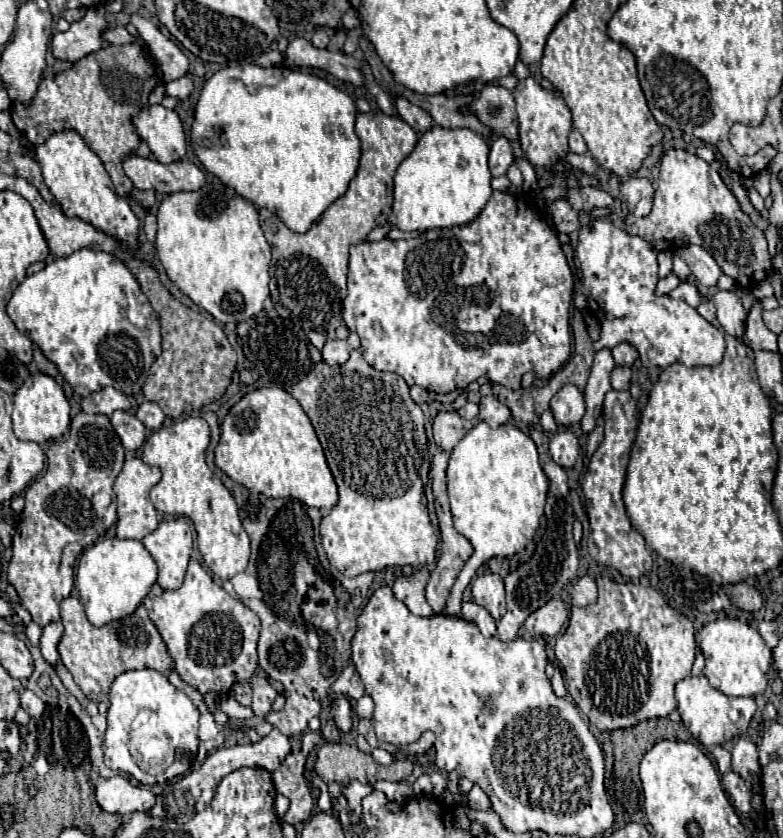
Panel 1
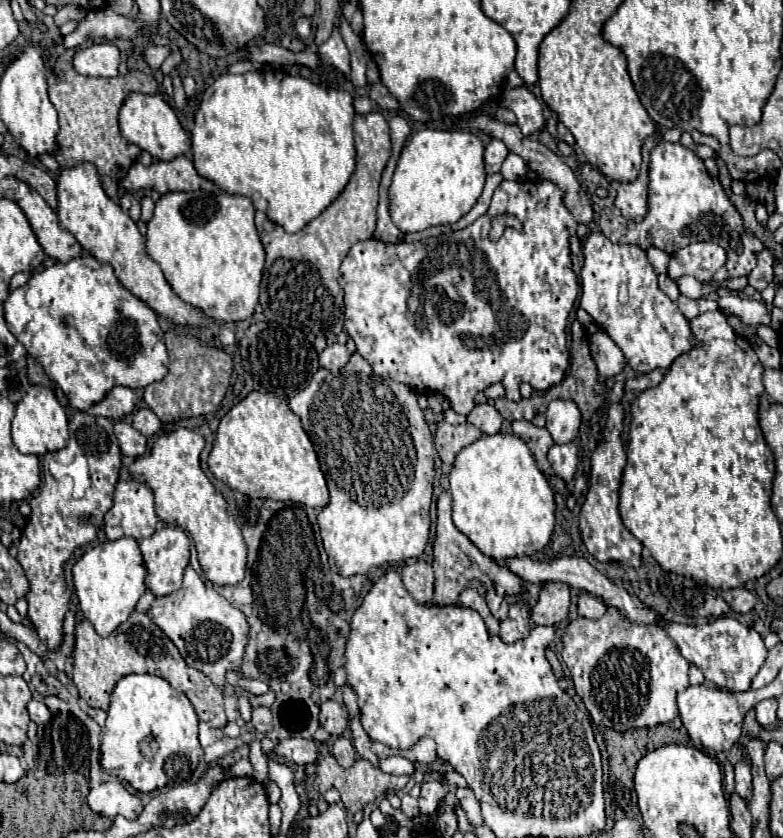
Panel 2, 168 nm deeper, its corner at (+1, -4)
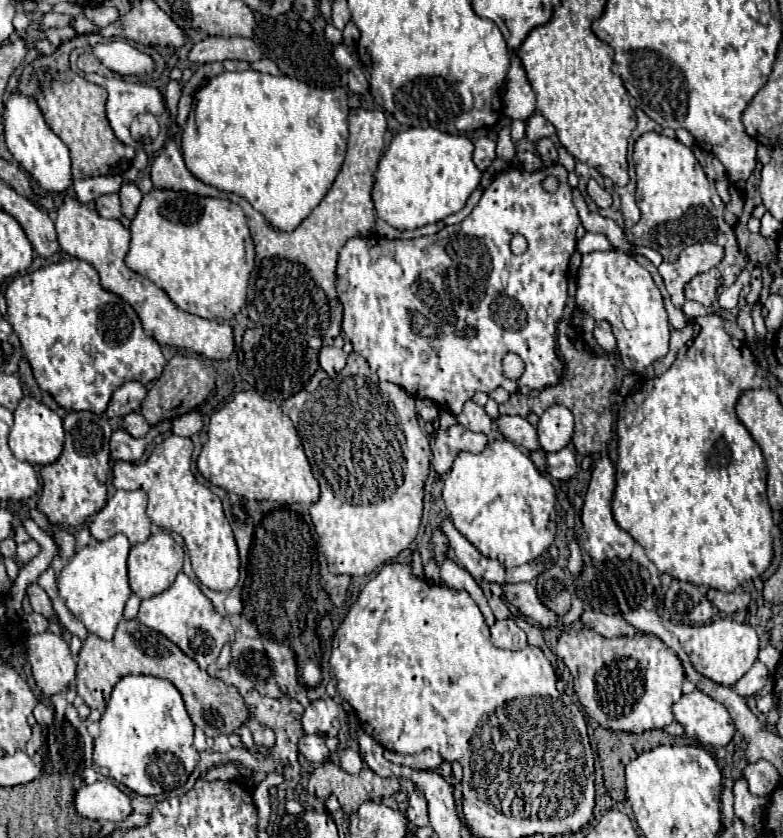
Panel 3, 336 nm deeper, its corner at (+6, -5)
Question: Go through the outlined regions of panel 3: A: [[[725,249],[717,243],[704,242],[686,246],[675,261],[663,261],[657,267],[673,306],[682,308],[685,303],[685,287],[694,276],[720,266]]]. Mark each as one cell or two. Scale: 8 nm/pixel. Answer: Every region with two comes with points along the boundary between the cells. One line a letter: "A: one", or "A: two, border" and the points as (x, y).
A: one

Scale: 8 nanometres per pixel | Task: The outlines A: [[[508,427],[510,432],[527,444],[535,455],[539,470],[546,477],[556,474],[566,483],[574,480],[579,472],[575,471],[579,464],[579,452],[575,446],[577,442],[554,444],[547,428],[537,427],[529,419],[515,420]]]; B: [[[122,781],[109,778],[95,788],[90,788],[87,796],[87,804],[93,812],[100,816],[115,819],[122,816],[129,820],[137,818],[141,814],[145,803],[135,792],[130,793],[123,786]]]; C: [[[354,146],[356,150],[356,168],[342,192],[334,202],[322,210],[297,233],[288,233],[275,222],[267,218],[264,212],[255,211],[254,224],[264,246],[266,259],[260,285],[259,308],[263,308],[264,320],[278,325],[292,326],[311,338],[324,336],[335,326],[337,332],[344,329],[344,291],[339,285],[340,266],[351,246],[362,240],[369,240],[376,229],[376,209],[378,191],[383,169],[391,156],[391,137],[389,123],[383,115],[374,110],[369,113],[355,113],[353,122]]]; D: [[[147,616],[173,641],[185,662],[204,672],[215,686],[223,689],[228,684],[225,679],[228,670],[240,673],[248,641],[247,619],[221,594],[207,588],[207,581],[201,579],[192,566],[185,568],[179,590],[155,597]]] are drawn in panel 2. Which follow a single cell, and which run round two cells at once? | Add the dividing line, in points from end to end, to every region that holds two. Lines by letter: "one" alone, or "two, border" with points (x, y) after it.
A: two, border (554, 445), (547, 451), (547, 460), (554, 473)
B: one
C: one
D: one

